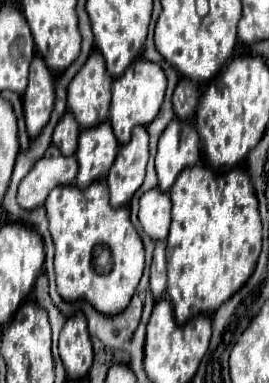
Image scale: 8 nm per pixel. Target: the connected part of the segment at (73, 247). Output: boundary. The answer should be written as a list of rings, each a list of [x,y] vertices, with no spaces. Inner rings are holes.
[[[94,181],[80,191],[76,185],[54,187],[44,203],[56,255],[56,287],[64,301],[88,301],[102,315],[126,309],[144,273],[144,245],[136,233],[128,207],[110,207],[108,187]]]

